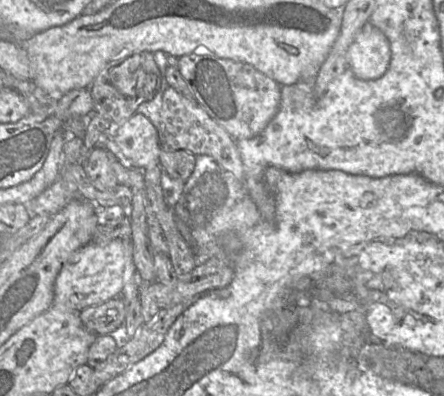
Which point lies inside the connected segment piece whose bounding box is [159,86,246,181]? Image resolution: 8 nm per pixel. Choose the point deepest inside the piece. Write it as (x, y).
(185, 125)

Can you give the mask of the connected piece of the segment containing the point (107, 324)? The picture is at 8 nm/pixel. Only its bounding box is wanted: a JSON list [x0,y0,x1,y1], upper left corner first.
[79,295,125,336]

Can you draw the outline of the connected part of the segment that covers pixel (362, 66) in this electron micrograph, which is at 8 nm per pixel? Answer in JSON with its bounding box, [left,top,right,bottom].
[346,23,391,80]

